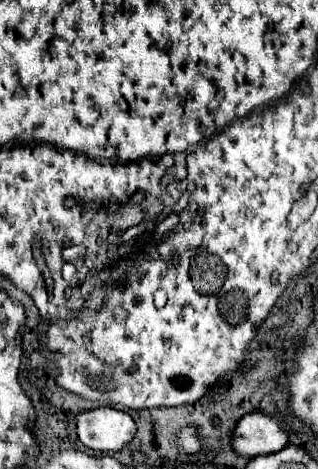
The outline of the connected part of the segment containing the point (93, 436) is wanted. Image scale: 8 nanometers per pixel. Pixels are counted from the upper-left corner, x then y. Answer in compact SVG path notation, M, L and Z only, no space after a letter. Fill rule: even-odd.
M109 406L75 414L75 426L79 440L95 452L119 452L137 432L127 412Z

